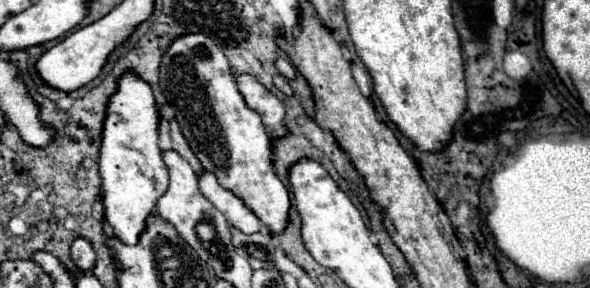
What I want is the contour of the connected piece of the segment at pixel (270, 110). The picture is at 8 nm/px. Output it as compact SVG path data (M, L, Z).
M242 74L236 76L238 82L238 90L246 102L246 106L250 106L250 110L258 112L264 126L270 130L272 138L282 138L288 134L286 122L284 122L284 104L270 92L266 90L254 76Z

